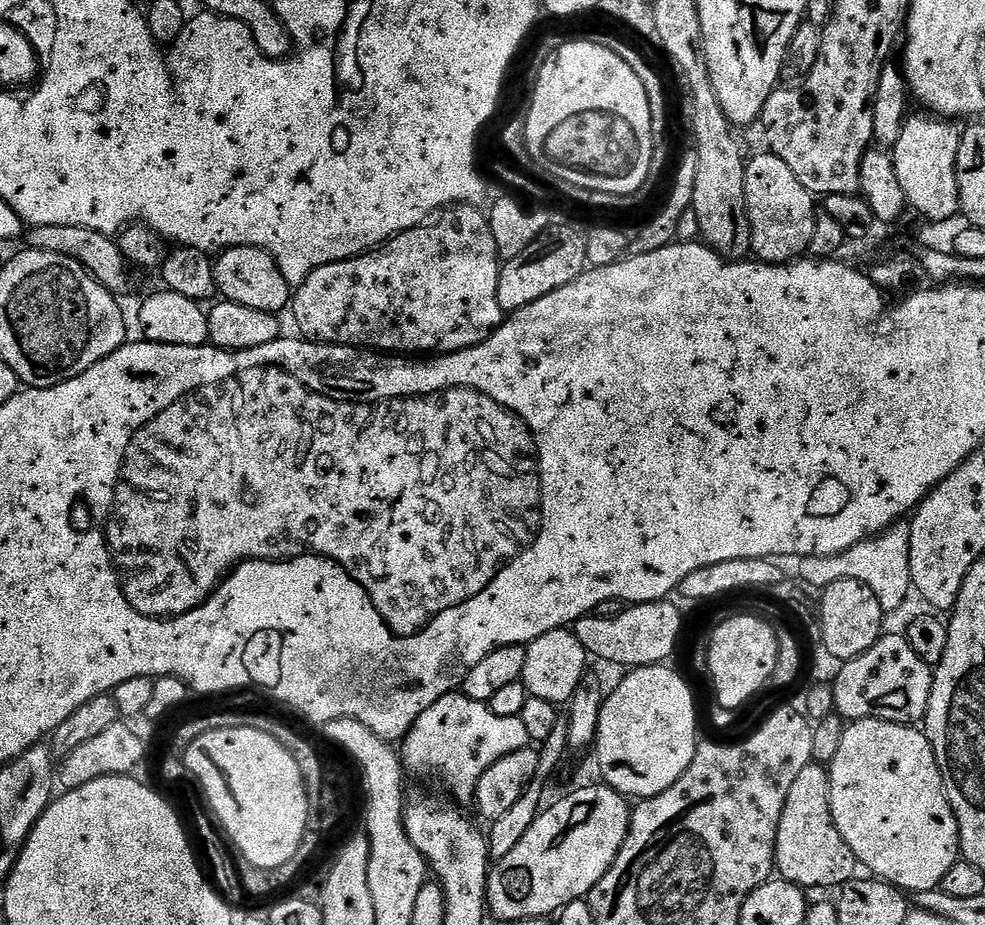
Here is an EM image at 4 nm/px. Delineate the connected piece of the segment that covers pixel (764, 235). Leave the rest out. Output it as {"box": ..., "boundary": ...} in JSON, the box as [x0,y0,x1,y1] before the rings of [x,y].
{"box":[744,154,818,264],"boundary":[[[771,154],[747,161],[744,185],[755,259],[765,264],[790,264],[801,259],[808,252],[810,238],[814,238],[818,215],[818,204],[812,193],[798,182],[794,170],[790,170],[782,158]]]}

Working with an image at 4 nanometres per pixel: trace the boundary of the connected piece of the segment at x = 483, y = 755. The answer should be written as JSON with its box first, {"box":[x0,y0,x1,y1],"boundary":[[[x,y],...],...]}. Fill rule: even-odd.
{"box":[402,690,532,805],"boundary":[[[460,690],[438,698],[434,706],[423,709],[411,723],[412,728],[402,741],[405,769],[420,776],[433,772],[452,791],[451,799],[461,800],[456,801],[461,805],[475,801],[478,778],[482,778],[498,758],[506,758],[506,754],[514,754],[532,744],[526,725],[518,716],[502,718],[494,714],[485,701],[470,698]]]}

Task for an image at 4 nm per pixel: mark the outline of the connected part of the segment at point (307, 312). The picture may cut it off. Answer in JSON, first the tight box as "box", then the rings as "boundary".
{"box":[290,204,506,354],"boundary":[[[458,204],[449,207],[439,217],[437,224],[425,223],[419,228],[412,228],[408,232],[400,232],[391,240],[380,245],[379,248],[366,252],[362,256],[355,256],[353,260],[339,260],[316,268],[314,274],[306,278],[295,289],[290,301],[290,313],[296,319],[296,328],[301,337],[321,344],[346,344],[350,348],[361,350],[375,350],[380,354],[447,354],[461,352],[463,348],[473,348],[488,339],[506,319],[506,313],[498,302],[498,278],[502,261],[498,254],[498,246],[494,246],[494,234],[490,230],[490,222],[483,211],[479,212],[476,204]]]}

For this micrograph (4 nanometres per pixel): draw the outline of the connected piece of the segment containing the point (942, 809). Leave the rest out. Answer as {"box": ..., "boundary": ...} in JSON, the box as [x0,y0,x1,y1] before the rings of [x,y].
{"box":[828,720,961,894],"boundary":[[[854,720],[845,727],[842,734],[842,743],[838,745],[838,754],[834,754],[831,765],[828,768],[830,778],[830,810],[834,822],[838,826],[838,834],[850,846],[850,850],[855,854],[857,861],[869,868],[873,877],[882,879],[895,888],[900,889],[905,894],[915,894],[917,892],[935,892],[940,887],[942,878],[946,878],[946,870],[954,866],[956,861],[961,859],[960,851],[960,831],[954,810],[948,801],[948,795],[944,789],[944,779],[940,773],[938,762],[934,758],[934,750],[930,746],[928,737],[924,735],[919,727],[910,724],[895,724],[885,720]]]}

